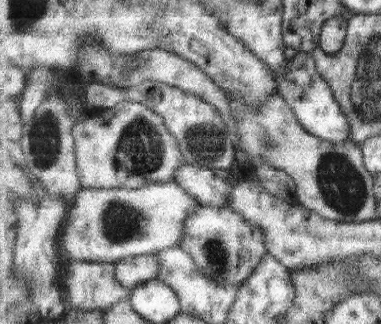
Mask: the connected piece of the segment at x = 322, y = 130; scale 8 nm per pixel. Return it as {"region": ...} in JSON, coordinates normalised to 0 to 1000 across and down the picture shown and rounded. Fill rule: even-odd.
{"region":[[[787,157],[761,185],[756,225],[730,231],[735,259],[732,284],[777,340],[787,373],[814,407],[877,438],[927,432],[927,386],[906,346],[900,324],[882,306],[879,275],[840,222],[835,182],[840,167],[827,160]]]}

